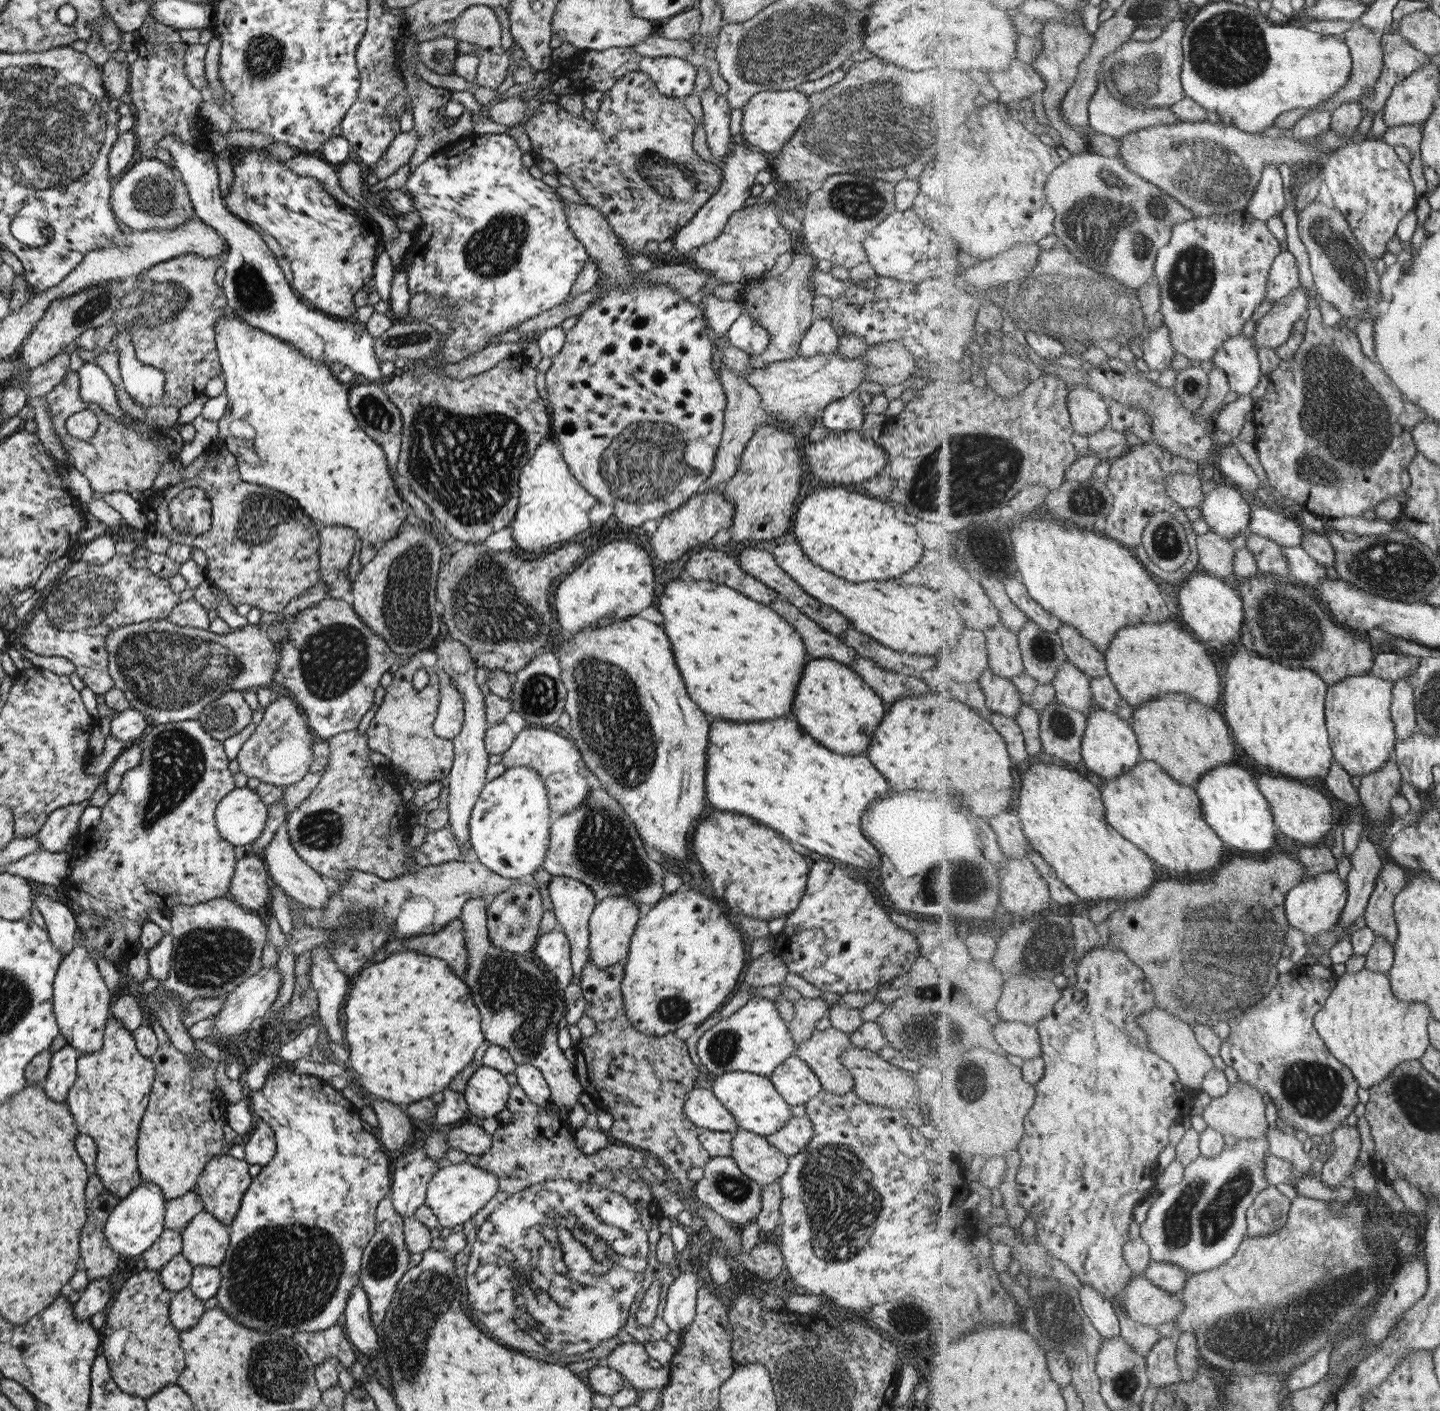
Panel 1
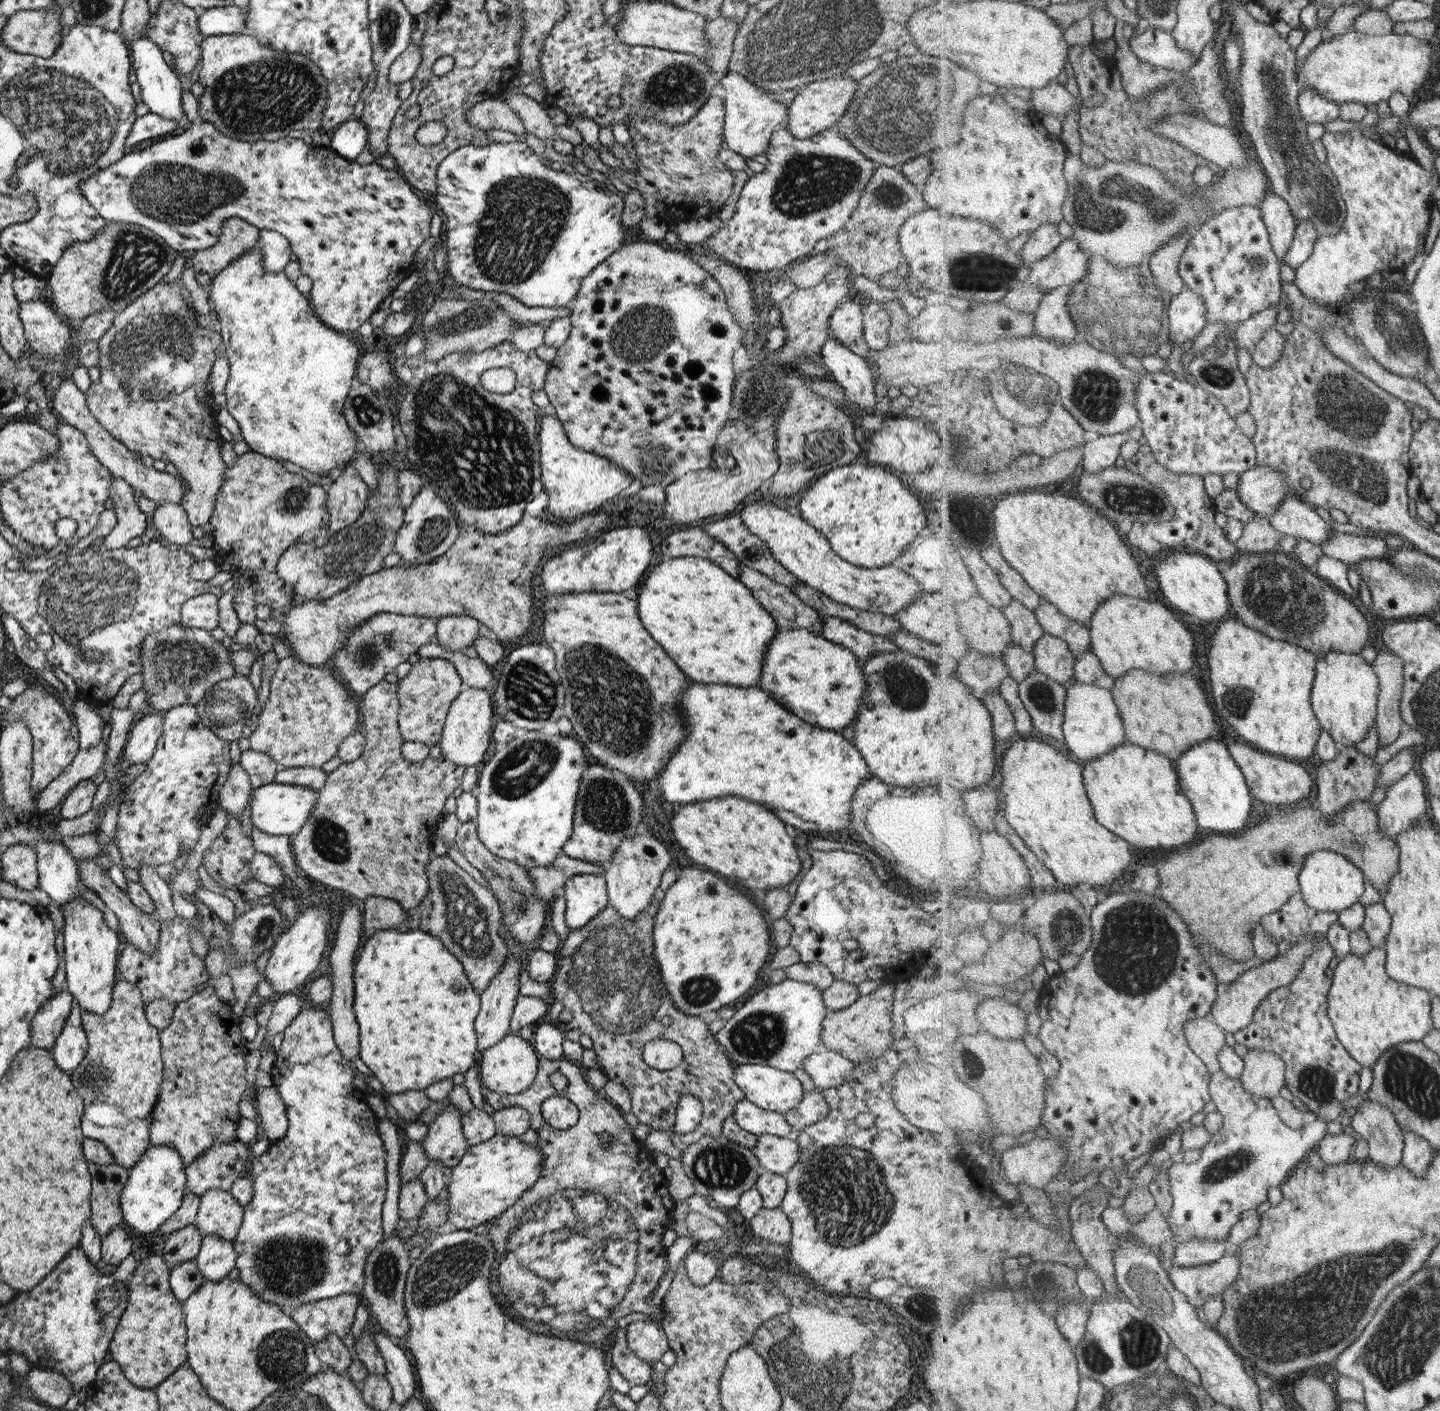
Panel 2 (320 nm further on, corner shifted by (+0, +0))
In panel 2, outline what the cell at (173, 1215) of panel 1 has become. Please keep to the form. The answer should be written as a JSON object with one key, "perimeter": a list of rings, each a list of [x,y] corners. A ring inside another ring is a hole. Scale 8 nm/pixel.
{"perimeter":[[[240,1141],[207,1148],[184,1167],[187,1190],[197,1196],[211,1189],[228,1191],[251,1158],[248,1151],[249,1145]]]}

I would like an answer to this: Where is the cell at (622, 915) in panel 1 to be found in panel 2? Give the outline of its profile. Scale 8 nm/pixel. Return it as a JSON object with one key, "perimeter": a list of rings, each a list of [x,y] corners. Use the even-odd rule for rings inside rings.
{"perimeter":[[[642,828],[633,836],[623,839],[613,851],[607,868],[604,869],[608,904],[623,919],[632,919],[652,901],[653,892],[659,886],[659,878],[669,866],[669,852],[667,848],[655,840],[651,834],[647,834],[646,828]]]}

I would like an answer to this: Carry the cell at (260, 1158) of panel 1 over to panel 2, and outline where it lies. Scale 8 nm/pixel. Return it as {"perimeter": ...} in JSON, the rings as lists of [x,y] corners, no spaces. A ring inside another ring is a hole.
{"perimeter":[[[257,1089],[252,1092],[256,1109],[256,1122],[263,1129],[264,1139],[269,1143],[281,1140],[288,1127],[287,1115],[277,1089]]]}

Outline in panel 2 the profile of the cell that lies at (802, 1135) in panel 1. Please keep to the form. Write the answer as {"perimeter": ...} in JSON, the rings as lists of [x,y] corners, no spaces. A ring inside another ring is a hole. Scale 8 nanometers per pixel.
{"perimeter":[[[813,1088],[802,1094],[795,1108],[783,1113],[785,1120],[792,1126],[792,1136],[802,1128],[821,1120],[828,1114],[828,1102],[821,1095],[821,1089]]]}

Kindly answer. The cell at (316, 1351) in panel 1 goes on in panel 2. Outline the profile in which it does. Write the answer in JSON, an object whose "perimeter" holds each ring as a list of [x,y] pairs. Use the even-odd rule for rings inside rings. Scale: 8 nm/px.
{"perimeter":[[[347,1293],[303,1303],[291,1311],[290,1317],[312,1343],[322,1341],[327,1333],[335,1333],[341,1339],[349,1331],[353,1322],[355,1308],[358,1306],[357,1298],[358,1295],[355,1293]]]}

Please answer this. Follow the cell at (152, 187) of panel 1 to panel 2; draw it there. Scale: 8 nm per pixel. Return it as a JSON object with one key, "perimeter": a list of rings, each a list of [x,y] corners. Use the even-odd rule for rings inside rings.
{"perimeter":[[[195,121],[191,123],[182,133],[162,139],[152,146],[137,151],[136,153],[126,152],[125,155],[116,160],[113,164],[98,170],[79,184],[79,191],[87,202],[97,211],[97,214],[105,221],[132,224],[133,226],[145,227],[157,236],[160,236],[174,251],[197,251],[209,248],[216,244],[222,222],[231,217],[246,220],[249,224],[258,229],[264,228],[278,232],[284,236],[289,243],[291,252],[297,257],[300,274],[311,280],[311,290],[308,300],[313,312],[320,318],[328,328],[334,329],[343,334],[354,334],[365,323],[369,316],[378,310],[379,302],[393,292],[394,288],[412,272],[415,262],[413,254],[417,247],[429,238],[429,205],[428,197],[416,192],[403,180],[402,174],[397,167],[387,170],[375,163],[360,165],[355,161],[347,160],[339,156],[333,149],[305,145],[301,139],[291,138],[288,135],[279,140],[257,142],[243,142],[221,134],[209,123]]]}

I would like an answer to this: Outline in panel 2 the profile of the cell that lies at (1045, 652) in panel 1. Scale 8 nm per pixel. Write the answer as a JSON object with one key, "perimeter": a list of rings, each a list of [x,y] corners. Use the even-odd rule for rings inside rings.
{"perimeter":[[[1013,599],[1013,602],[1004,608],[1004,612],[1012,626],[1013,645],[1033,653],[1038,640],[1046,633],[1038,621],[1036,611]]]}

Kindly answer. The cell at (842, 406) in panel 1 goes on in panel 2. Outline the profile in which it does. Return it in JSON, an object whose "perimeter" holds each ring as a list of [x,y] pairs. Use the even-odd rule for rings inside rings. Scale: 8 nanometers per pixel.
{"perimeter":[[[827,338],[819,351],[826,378],[843,388],[848,404],[855,404],[857,410],[865,410],[877,403],[874,380],[863,357],[833,338]]]}

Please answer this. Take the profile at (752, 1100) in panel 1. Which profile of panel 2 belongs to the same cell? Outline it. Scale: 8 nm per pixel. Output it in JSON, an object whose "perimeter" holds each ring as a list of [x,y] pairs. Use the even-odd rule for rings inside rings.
{"perimeter":[[[762,1064],[734,1066],[732,1080],[744,1098],[763,1110],[785,1113],[797,1106],[802,1090],[792,1073]]]}

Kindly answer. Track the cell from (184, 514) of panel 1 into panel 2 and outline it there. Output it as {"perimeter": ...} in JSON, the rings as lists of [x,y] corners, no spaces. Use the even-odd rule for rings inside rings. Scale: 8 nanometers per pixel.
{"perimeter":[[[177,280],[173,283],[159,281],[149,290],[143,292],[135,300],[132,300],[123,310],[120,310],[113,319],[111,327],[107,329],[97,340],[98,348],[98,368],[100,370],[99,381],[91,383],[86,392],[83,392],[88,411],[95,417],[95,420],[103,427],[111,436],[114,436],[119,443],[124,444],[128,451],[141,456],[151,456],[152,459],[162,460],[166,464],[173,464],[176,468],[177,477],[180,479],[183,487],[181,498],[181,506],[186,512],[189,525],[192,527],[202,526],[211,518],[213,503],[216,494],[223,484],[226,465],[219,457],[222,440],[216,431],[216,419],[204,407],[204,398],[208,397],[206,389],[208,374],[213,366],[215,358],[215,350],[221,347],[220,334],[214,328],[209,328],[202,322],[198,314],[194,314],[191,308],[190,298],[184,291],[183,284]]]}

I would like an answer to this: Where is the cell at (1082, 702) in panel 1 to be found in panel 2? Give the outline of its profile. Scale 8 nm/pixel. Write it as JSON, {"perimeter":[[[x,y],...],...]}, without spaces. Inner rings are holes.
{"perimeter":[[[1045,633],[1034,648],[1037,670],[1062,685],[1075,682],[1076,655],[1065,639]]]}

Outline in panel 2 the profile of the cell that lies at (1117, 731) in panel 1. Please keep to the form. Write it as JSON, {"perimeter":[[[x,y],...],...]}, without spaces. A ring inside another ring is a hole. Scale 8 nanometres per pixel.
{"perimeter":[[[1079,681],[1068,685],[1063,730],[1068,748],[1083,761],[1106,755],[1127,742],[1123,717],[1112,690]]]}

